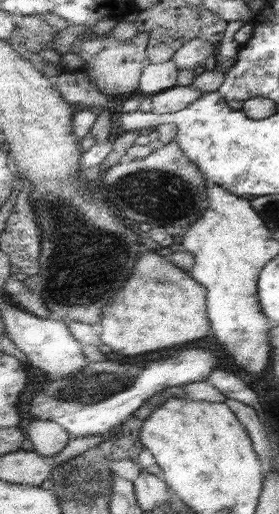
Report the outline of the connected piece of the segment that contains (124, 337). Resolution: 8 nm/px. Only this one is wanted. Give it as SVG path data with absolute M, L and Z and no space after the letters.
M159 253L141 255L129 285L109 303L99 323L100 336L112 351L135 357L177 345L193 345L210 335L208 289L179 267Z

